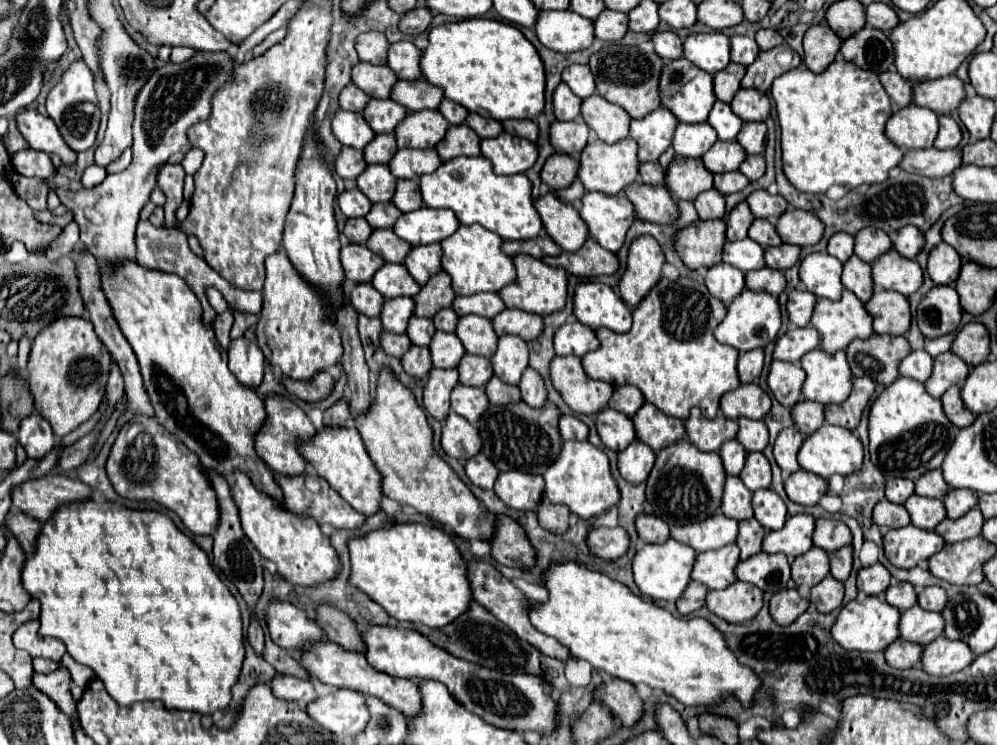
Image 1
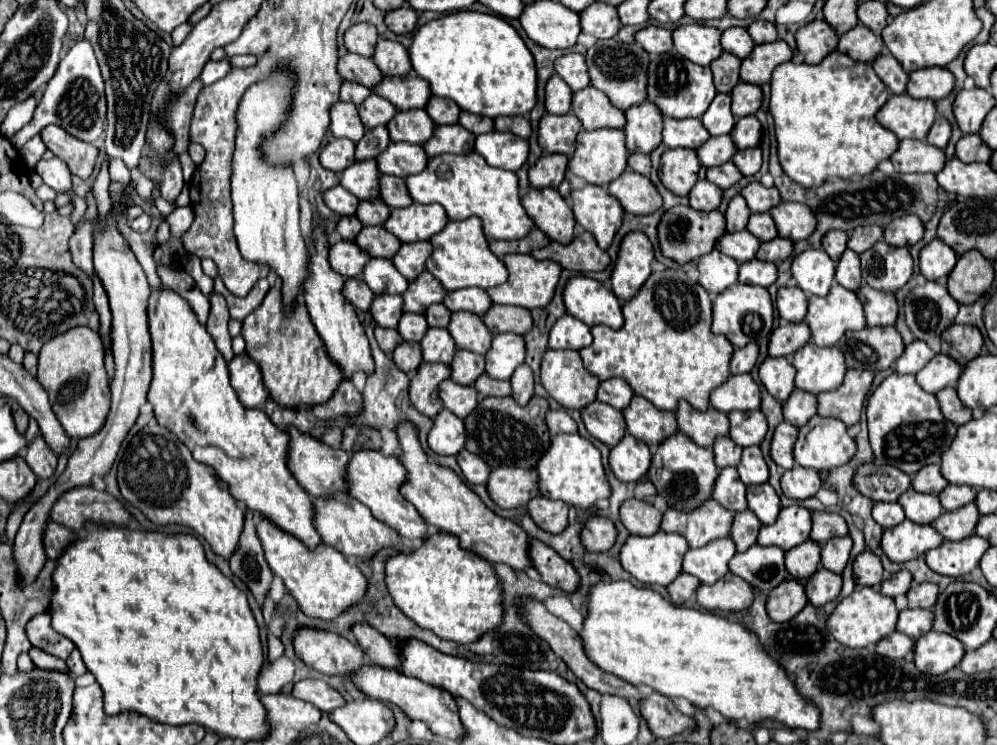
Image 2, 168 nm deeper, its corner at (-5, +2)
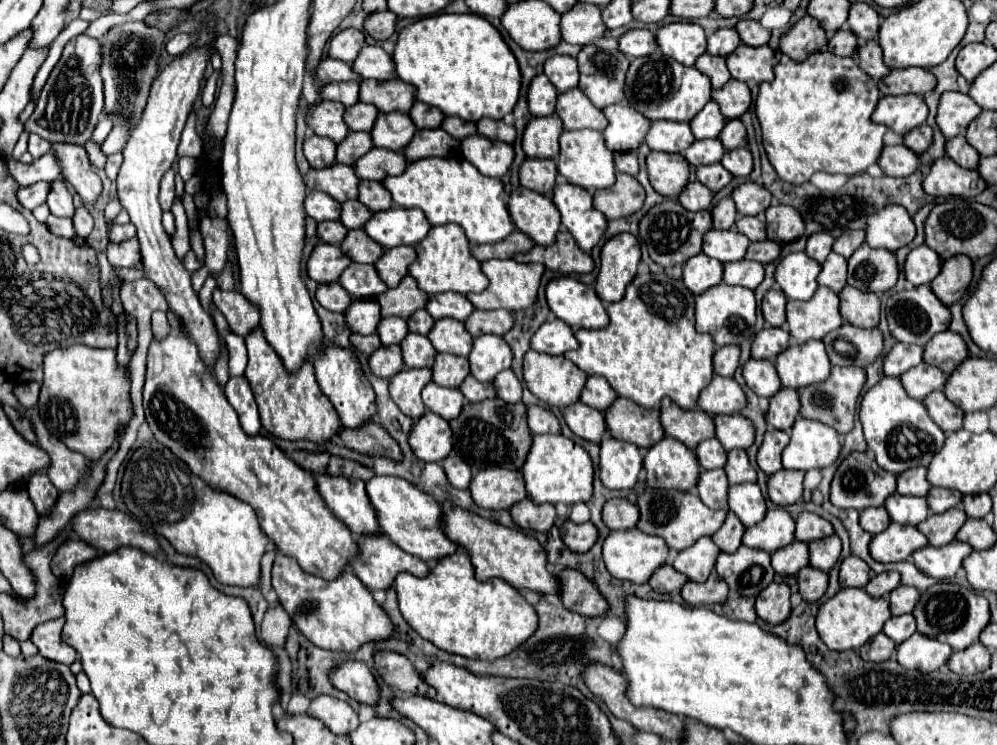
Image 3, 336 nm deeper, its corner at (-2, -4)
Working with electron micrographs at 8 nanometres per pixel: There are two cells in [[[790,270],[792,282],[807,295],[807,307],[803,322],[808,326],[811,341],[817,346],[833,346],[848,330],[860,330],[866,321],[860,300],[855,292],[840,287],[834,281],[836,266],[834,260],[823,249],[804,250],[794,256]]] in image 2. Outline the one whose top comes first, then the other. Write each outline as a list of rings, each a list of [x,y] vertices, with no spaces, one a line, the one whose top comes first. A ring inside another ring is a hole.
[[[823,249],[804,250],[794,256],[790,270],[792,282],[805,295],[824,297],[833,286],[836,266]]]
[[[833,283],[824,297],[807,295],[807,307],[803,322],[808,326],[811,341],[817,346],[833,346],[840,341],[848,330],[860,330],[866,326],[866,321],[860,300],[855,292]]]

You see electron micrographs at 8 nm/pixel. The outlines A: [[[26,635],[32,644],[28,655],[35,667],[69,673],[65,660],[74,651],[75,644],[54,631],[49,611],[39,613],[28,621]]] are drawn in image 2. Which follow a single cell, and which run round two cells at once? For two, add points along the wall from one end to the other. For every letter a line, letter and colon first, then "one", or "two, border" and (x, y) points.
A: two, border (32, 647), (39, 647), (64, 660)

